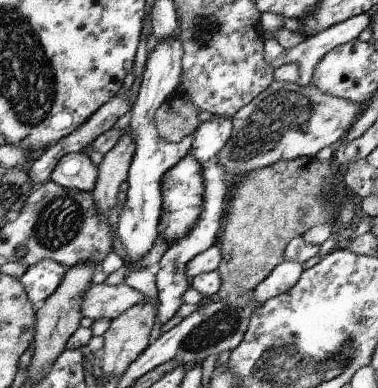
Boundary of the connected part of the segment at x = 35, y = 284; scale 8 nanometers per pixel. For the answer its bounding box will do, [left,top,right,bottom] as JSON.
[20,260,70,303]

